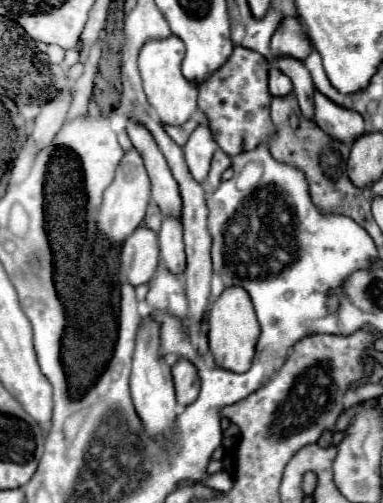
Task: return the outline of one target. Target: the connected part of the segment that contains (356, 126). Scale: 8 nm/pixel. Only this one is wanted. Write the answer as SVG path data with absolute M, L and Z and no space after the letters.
M318 89L314 91L314 121L338 141L354 141L366 133L360 113L336 105Z

